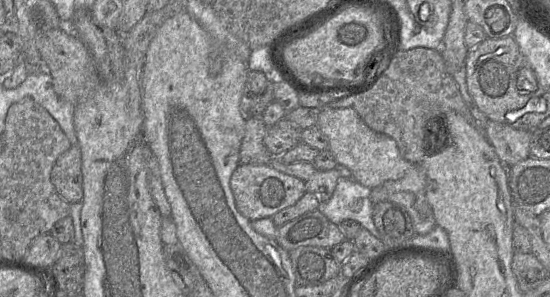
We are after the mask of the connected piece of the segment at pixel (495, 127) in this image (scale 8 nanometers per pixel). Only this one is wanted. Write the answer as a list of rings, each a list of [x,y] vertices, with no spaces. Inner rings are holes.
[[[489,120],[484,134],[506,167],[511,167],[530,156],[532,131]]]

